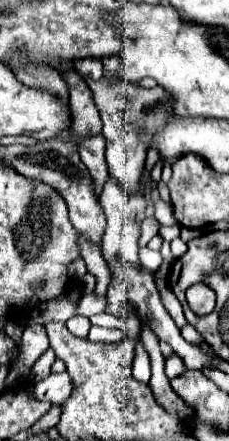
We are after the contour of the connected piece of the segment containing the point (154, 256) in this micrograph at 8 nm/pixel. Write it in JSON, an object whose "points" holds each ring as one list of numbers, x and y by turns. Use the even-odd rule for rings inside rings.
{"points":[[141,247,139,249,139,261,143,267,151,269,151,271,157,271,159,265,161,265,161,253,159,251,151,251,149,247]]}

